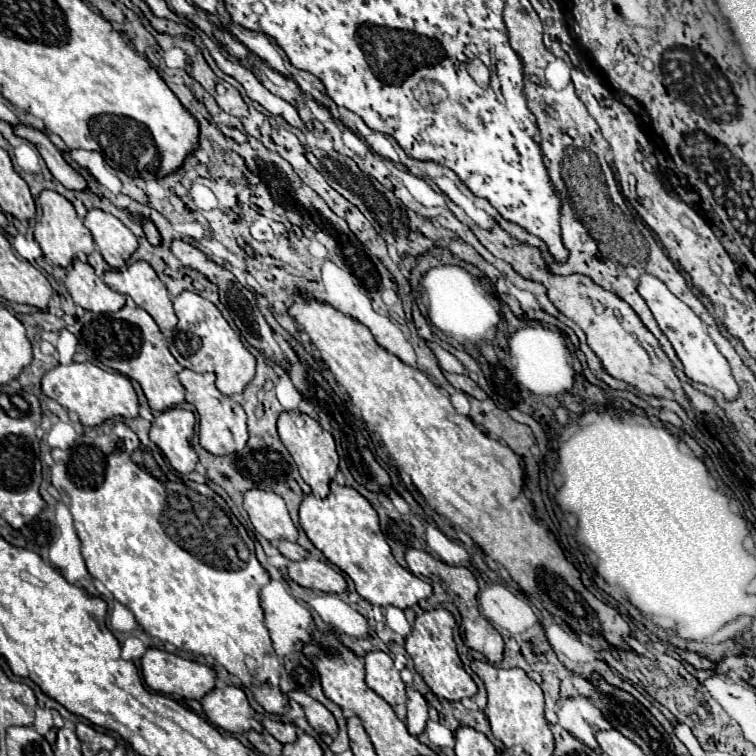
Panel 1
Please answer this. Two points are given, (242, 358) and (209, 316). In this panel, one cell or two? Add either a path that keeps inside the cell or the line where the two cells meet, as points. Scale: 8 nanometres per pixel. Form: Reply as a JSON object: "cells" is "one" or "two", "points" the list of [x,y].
{"cells":"one","points":[[224,338]]}

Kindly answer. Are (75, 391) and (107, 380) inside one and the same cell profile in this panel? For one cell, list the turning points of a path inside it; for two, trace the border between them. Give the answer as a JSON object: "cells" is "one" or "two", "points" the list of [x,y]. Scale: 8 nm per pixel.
{"cells":"one","points":[[90,382]]}

